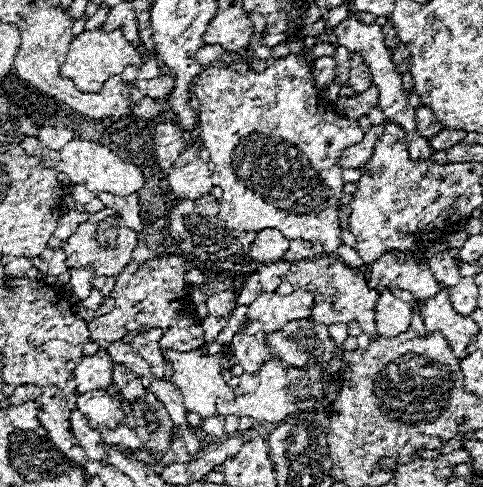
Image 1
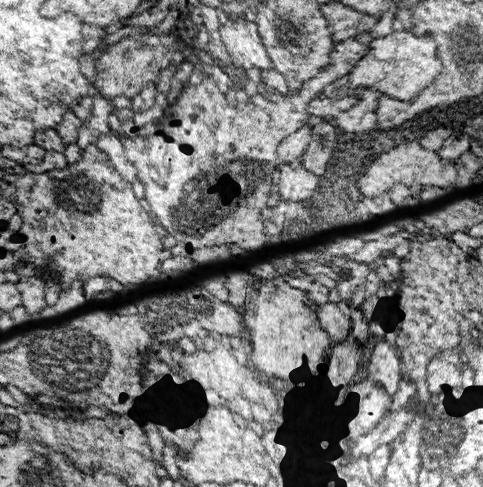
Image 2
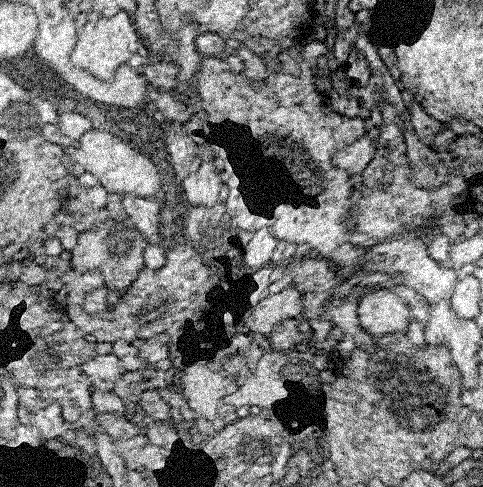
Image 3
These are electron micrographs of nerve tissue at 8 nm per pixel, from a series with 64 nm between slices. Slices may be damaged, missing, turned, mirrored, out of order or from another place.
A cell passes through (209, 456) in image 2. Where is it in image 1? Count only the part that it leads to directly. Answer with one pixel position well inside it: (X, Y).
(252, 469)

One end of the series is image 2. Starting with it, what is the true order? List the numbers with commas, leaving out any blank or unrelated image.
2, 1, 3

